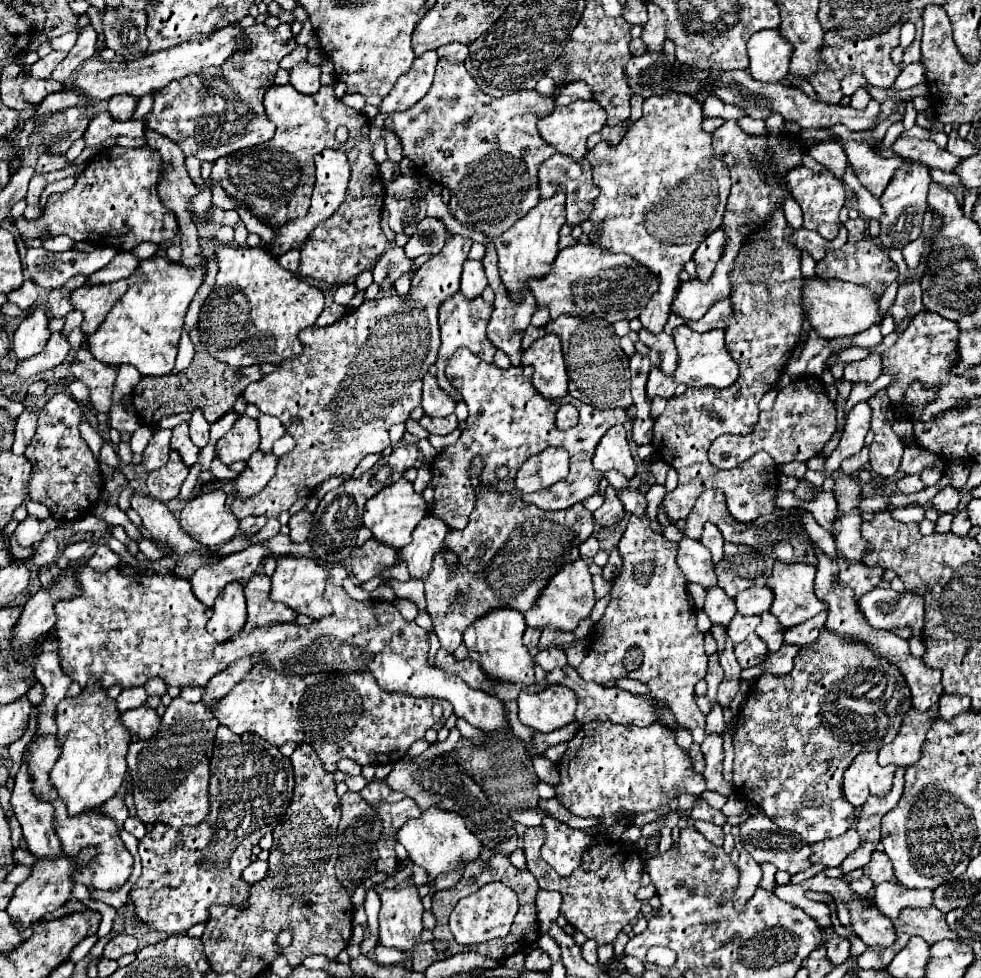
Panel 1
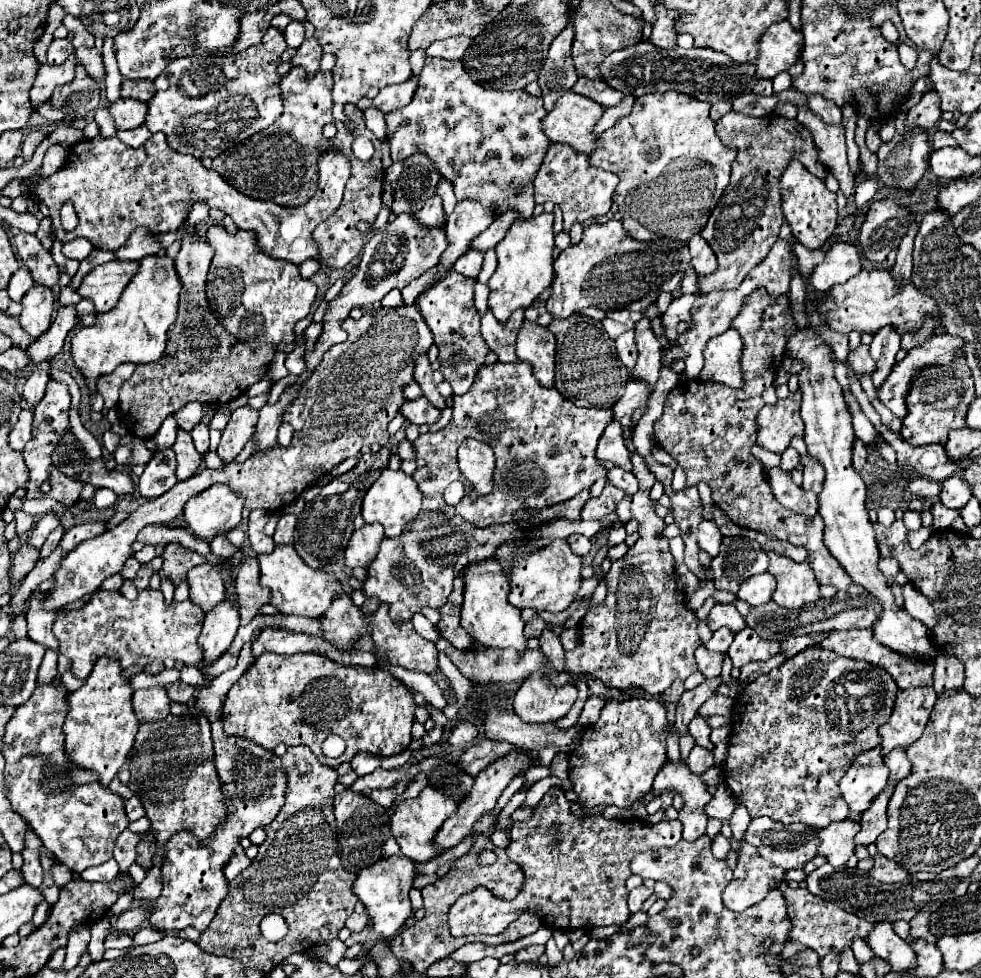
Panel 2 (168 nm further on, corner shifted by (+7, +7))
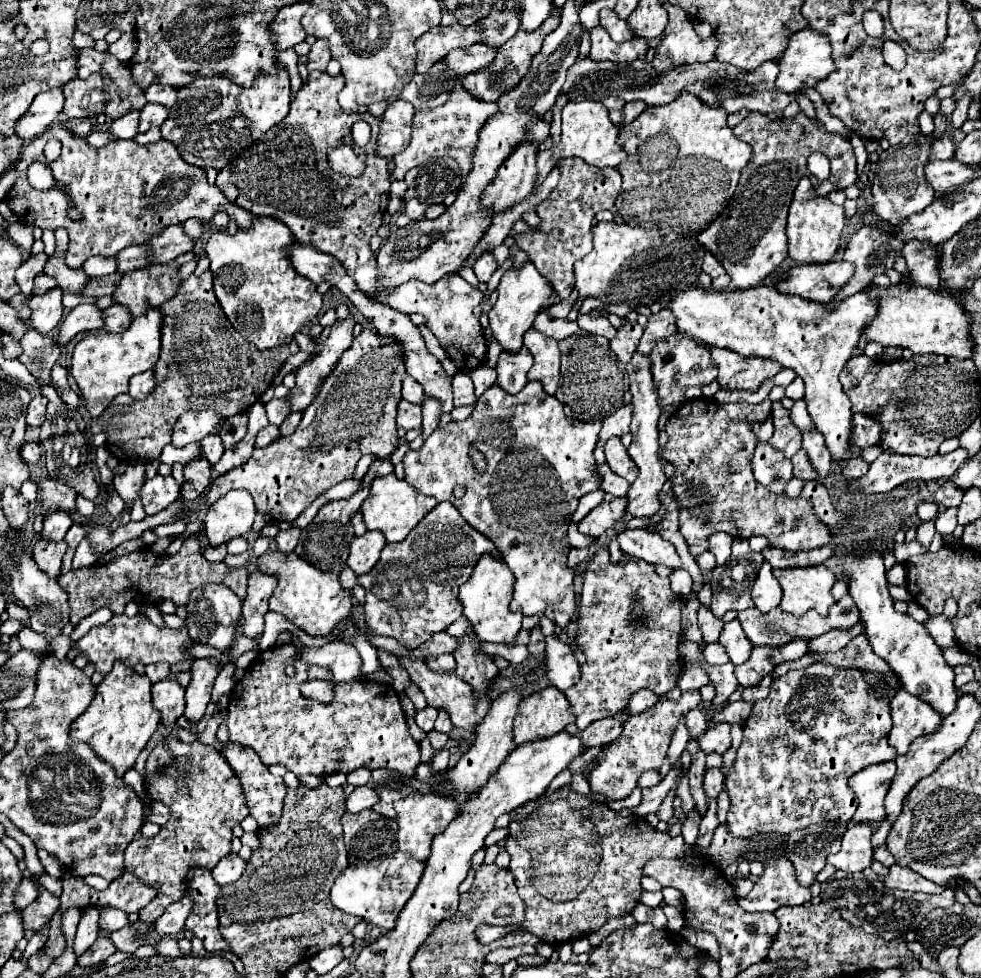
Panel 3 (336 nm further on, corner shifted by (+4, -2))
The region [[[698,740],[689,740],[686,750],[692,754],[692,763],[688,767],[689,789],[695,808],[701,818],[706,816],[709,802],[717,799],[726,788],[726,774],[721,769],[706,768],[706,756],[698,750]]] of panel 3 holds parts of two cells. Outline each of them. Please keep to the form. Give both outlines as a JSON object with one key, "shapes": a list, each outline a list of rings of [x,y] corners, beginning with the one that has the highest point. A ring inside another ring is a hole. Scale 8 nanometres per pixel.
{"shapes":[[[[697,739],[689,740],[689,744],[687,744],[686,747],[686,750],[692,754],[692,763],[691,766],[688,767],[689,789],[691,789],[691,795],[695,801],[695,808],[699,811],[701,818],[704,818],[710,802],[710,799],[707,798],[707,794],[705,794],[703,784],[707,770],[706,756],[704,756],[703,752],[698,750],[697,743]]],[[[708,768],[703,784],[707,798],[716,800],[726,788],[726,774],[721,769]]]]}

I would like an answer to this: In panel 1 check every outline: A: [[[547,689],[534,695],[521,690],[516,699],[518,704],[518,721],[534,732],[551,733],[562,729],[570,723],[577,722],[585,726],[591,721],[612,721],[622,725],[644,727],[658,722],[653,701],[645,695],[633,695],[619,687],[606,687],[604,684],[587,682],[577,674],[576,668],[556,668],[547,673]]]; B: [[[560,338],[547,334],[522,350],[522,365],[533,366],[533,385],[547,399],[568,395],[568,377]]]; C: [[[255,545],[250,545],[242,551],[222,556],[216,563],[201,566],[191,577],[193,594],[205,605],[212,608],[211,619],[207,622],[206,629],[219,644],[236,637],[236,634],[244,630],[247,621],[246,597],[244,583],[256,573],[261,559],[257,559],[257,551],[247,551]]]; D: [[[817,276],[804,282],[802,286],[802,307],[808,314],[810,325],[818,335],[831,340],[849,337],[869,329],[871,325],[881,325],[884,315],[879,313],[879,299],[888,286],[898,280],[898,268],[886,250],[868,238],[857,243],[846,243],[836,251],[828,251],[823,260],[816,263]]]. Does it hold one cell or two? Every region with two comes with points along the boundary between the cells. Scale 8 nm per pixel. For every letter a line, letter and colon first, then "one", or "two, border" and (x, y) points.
A: two, border (551, 685), (562, 684), (576, 694), (576, 721)
B: one
C: two, border (243, 583), (237, 580), (230, 582), (218, 594), (212, 604), (212, 608)
D: two, border (817, 276), (825, 279), (839, 278), (848, 282), (863, 284), (880, 295)

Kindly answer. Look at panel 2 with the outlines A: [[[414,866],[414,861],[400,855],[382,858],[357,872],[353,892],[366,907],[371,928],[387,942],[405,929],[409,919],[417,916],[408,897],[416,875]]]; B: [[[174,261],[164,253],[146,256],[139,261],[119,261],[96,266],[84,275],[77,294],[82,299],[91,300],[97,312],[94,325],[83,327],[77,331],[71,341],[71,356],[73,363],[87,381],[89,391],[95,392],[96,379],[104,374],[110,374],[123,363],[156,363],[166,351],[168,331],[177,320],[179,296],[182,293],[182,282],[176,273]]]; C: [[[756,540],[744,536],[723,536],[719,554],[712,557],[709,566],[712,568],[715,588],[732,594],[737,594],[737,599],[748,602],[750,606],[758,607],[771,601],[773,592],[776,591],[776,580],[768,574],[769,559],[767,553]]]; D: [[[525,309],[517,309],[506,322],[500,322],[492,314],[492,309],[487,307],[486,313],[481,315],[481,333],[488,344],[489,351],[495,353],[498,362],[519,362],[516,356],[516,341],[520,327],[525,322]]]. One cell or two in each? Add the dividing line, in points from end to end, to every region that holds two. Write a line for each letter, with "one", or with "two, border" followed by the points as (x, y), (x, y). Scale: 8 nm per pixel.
A: one
B: two, border (139, 261), (137, 269), (123, 288), (117, 302), (111, 308), (97, 313)
C: two, border (766, 572), (757, 573), (745, 579), (739, 585), (737, 593)
D: one

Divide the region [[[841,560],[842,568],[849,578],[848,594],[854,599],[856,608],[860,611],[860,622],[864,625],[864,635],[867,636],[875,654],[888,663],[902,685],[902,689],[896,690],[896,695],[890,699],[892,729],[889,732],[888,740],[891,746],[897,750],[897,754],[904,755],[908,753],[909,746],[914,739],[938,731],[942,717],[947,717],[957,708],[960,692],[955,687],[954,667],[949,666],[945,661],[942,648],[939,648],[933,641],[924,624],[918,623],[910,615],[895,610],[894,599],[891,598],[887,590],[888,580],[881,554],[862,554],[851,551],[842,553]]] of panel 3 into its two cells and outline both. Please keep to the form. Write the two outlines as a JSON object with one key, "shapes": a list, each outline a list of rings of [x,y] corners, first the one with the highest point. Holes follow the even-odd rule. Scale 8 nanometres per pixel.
{"shapes":[[[[851,551],[842,553],[841,560],[842,568],[849,578],[848,594],[860,611],[860,622],[864,625],[864,635],[872,650],[897,674],[904,690],[929,703],[942,717],[950,715],[957,708],[960,697],[960,692],[955,687],[954,667],[945,661],[942,648],[933,641],[924,624],[895,610],[894,599],[887,590],[888,580],[881,554]]],[[[902,688],[890,699],[892,729],[888,740],[897,754],[908,753],[914,739],[938,731],[942,715],[932,709],[929,703],[911,695]]]]}

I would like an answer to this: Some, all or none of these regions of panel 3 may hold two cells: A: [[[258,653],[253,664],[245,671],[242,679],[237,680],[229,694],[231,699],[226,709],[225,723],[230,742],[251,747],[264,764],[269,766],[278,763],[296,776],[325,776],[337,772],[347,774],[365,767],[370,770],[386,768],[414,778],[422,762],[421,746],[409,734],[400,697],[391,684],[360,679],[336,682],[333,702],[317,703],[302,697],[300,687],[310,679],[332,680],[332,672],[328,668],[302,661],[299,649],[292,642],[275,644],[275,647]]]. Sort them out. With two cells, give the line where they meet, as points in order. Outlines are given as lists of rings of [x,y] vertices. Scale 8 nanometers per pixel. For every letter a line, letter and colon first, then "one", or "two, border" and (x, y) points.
A: one

